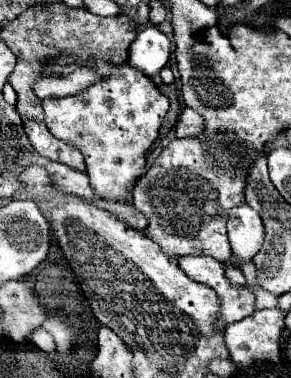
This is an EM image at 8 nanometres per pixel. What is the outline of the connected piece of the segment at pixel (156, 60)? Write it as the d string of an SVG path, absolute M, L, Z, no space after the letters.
M167 16L165 20L166 21L158 26L159 29L157 29L155 25L147 25L147 29L143 29L143 31L137 35L137 39L133 41L133 45L131 45L131 49L129 49L129 61L127 61L127 63L129 63L133 69L139 69L139 71L145 73L145 75L155 75L155 73L159 73L159 71L167 65L167 61L169 61L168 65L175 77L174 82L177 86L178 100L181 105L181 111L183 111L185 104L181 97L181 88L179 88L181 78L177 67L176 56L173 54L176 45L174 42L169 43L169 39L163 35L164 33L170 38L173 36L171 16Z

